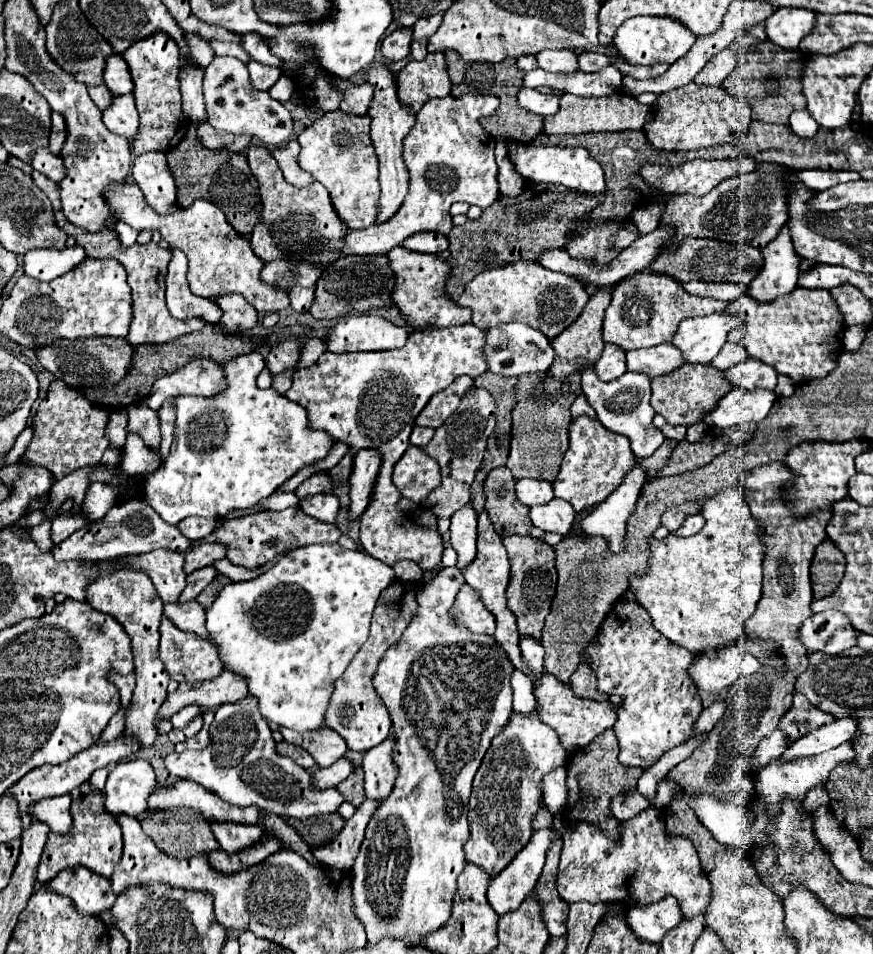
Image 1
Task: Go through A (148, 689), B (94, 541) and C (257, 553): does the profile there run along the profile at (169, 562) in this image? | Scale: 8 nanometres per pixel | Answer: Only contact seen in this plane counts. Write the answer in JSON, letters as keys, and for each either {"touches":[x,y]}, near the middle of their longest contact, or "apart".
{"A":{"touches":[150,580]},"B":{"touches":[158,549]},"C":"apart"}

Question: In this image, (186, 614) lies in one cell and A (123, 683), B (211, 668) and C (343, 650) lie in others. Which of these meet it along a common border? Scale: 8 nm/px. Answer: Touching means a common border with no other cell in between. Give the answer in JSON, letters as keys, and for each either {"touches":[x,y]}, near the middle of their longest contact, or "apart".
{"A":"apart","B":{"touches":[184,630]},"C":{"touches":[205,625]}}

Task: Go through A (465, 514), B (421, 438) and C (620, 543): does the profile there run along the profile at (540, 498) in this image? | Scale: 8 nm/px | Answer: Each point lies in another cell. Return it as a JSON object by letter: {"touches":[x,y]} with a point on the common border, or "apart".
{"A":"apart","B":"apart","C":"apart"}

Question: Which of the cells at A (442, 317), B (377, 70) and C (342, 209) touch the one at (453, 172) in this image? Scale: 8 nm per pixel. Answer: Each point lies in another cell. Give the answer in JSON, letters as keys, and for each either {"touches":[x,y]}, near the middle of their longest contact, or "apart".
{"A":{"touches":[393,248]},"B":{"touches":[408,174]},"C":{"touches":[361,229]}}

